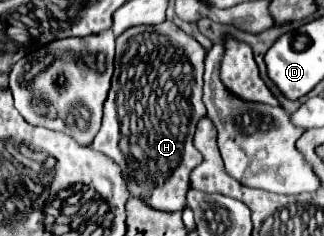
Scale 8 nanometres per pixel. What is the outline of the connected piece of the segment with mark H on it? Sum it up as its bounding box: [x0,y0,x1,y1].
[91,21,205,211]

